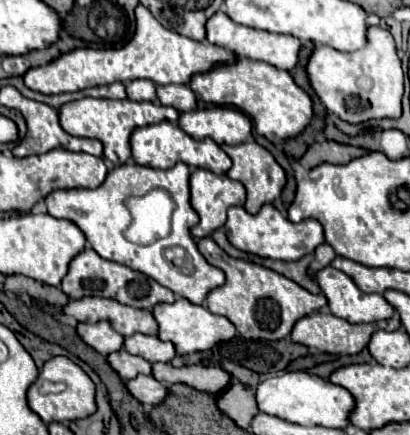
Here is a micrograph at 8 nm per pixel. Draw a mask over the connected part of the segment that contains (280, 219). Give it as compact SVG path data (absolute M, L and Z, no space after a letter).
M264 204L258 214L248 214L242 206L232 206L228 210L228 220L224 228L228 242L234 248L272 260L298 260L306 254L312 254L314 248L324 242L322 224L318 220L302 220L294 224L286 216L282 216L272 204Z

